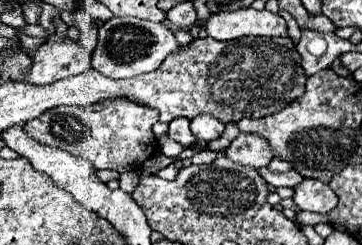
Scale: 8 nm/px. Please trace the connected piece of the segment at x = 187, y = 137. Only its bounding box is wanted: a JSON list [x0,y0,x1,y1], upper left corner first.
[167,118,195,146]

